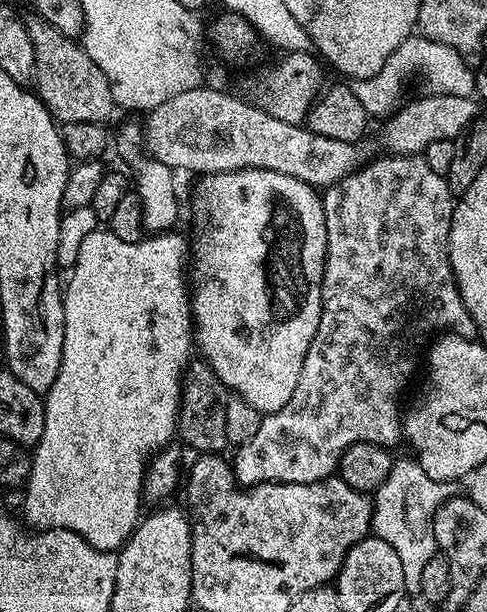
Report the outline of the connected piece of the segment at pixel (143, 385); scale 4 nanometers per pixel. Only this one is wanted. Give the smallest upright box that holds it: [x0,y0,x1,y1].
[22,230,193,552]

